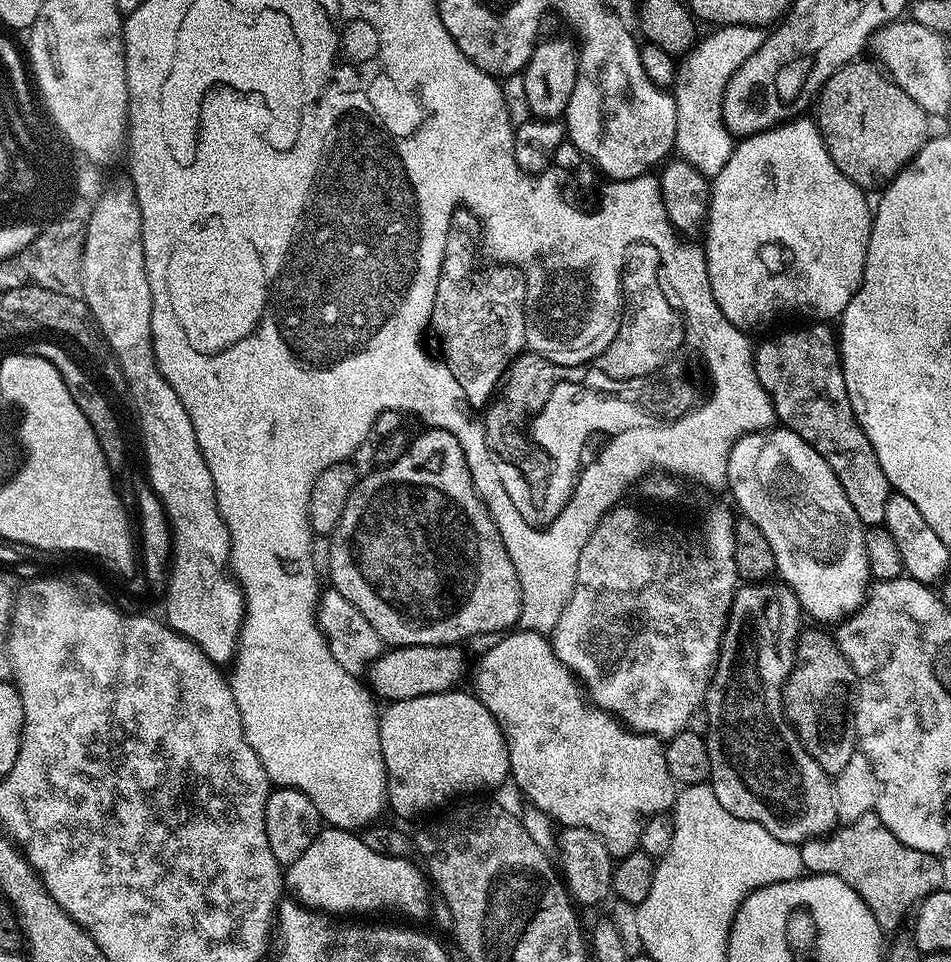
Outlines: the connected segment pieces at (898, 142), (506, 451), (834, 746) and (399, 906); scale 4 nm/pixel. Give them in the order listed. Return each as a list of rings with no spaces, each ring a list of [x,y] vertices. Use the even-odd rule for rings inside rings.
[[[864,59],[851,60],[825,82],[814,104],[814,119],[834,166],[859,188],[880,190],[913,160],[929,139],[930,116],[897,81],[886,75],[875,59]]]
[[[521,354],[513,360],[499,385],[499,401],[494,402],[491,415],[484,422],[484,434],[492,451],[517,473],[530,468],[530,464],[536,466],[546,460],[544,454],[540,454],[542,442],[536,440],[536,422],[546,410],[552,410],[552,391],[546,390],[544,384],[558,375],[558,364],[541,355]]]
[[[801,631],[796,641],[796,665],[784,684],[784,712],[798,734],[802,746],[822,766],[826,775],[835,777],[858,751],[854,689],[856,675],[846,662],[835,639],[824,632]]]
[[[331,826],[321,827],[320,832],[311,842],[310,846],[306,850],[302,851],[302,854],[298,859],[287,865],[286,871],[283,873],[282,880],[295,896],[295,899],[299,903],[308,908],[315,908],[329,914],[352,914],[348,912],[401,912],[404,916],[424,916],[428,912],[428,888],[430,889],[429,881],[426,879],[425,873],[419,868],[416,869],[414,865],[409,863],[409,859],[400,858],[386,858],[382,854],[374,854],[374,850],[370,850],[370,846],[364,844],[363,839],[355,831],[347,828],[334,828]]]

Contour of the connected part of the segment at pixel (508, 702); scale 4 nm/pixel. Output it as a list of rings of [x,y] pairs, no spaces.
[[[512,630],[501,635],[497,644],[492,644],[480,656],[480,661],[476,664],[476,673],[472,676],[471,691],[494,714],[498,726],[504,735],[504,741],[508,743],[508,770],[511,783],[516,783],[520,787],[520,792],[529,800],[531,807],[537,812],[545,812],[551,820],[564,828],[585,828],[595,834],[606,846],[606,850],[614,858],[629,856],[640,847],[642,830],[646,827],[646,822],[655,816],[663,816],[675,805],[678,795],[678,785],[676,779],[670,774],[666,767],[666,754],[664,744],[657,737],[647,736],[645,732],[633,732],[631,728],[625,726],[617,720],[611,712],[605,712],[602,708],[597,708],[591,703],[582,687],[579,679],[572,675],[572,671],[554,654],[552,641],[543,632],[526,632],[523,630]]]

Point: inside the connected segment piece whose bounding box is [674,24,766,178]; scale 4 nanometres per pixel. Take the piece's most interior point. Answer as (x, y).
(702, 139)

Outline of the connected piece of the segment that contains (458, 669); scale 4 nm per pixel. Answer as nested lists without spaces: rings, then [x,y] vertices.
[[[405,644],[392,646],[366,669],[366,684],[381,701],[395,702],[426,694],[451,692],[464,676],[463,647],[446,644]]]

